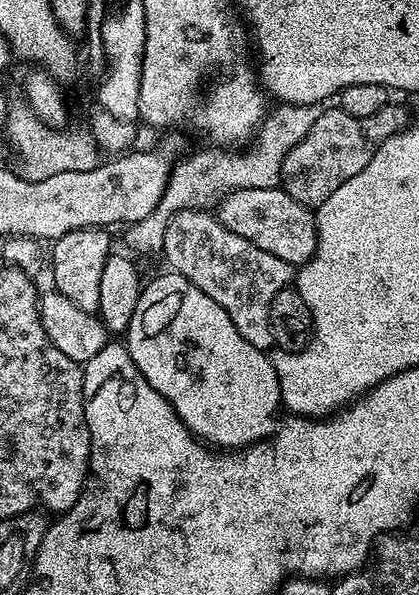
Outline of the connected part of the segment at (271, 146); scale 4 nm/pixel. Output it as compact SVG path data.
M280 103L275 107L270 109L269 115L259 126L257 135L250 141L244 156L235 156L239 154L231 150L207 150L211 152L199 152L188 160L182 159L176 163L174 166L179 172L172 168L171 175L175 180L170 177L165 186L167 212L171 214L171 208L176 208L178 212L186 208L207 210L227 193L242 188L280 187L285 158L293 146L297 146L301 138L309 134L309 126L317 122L320 109L313 104Z

